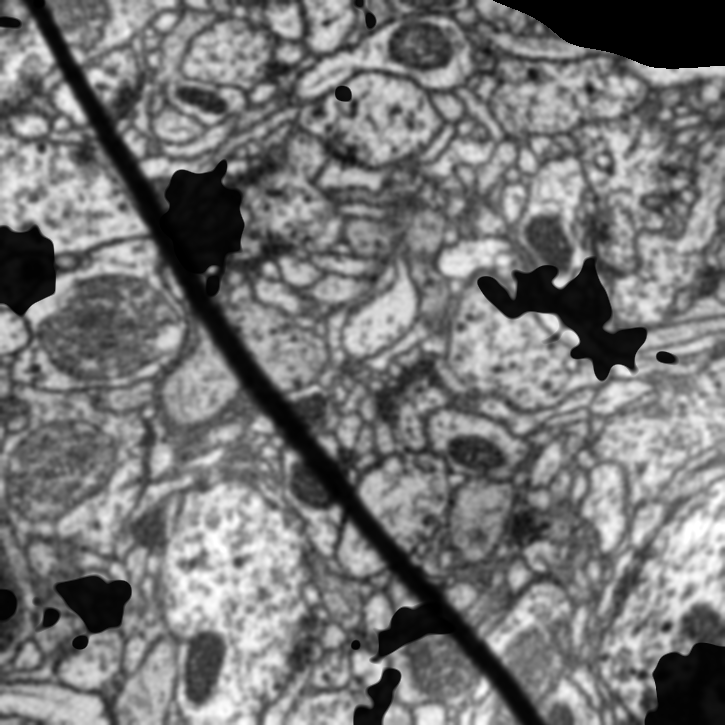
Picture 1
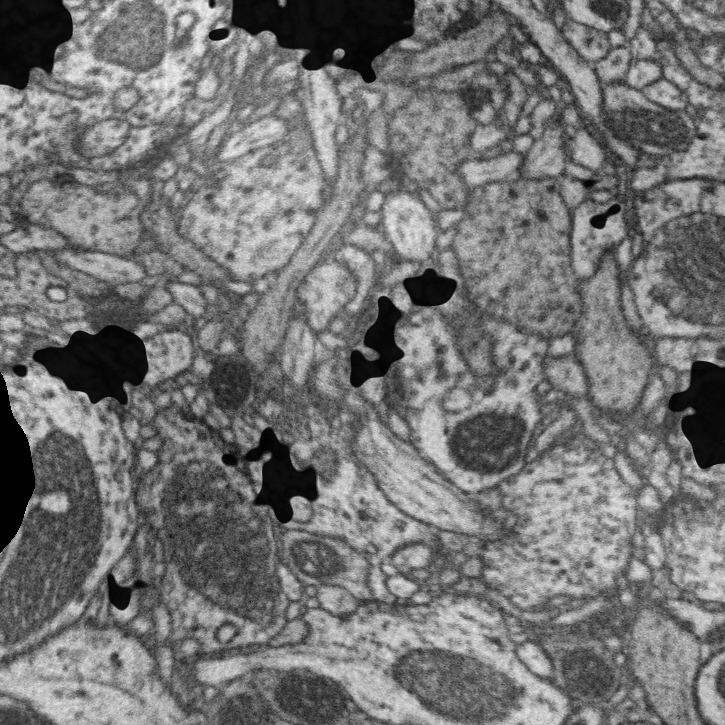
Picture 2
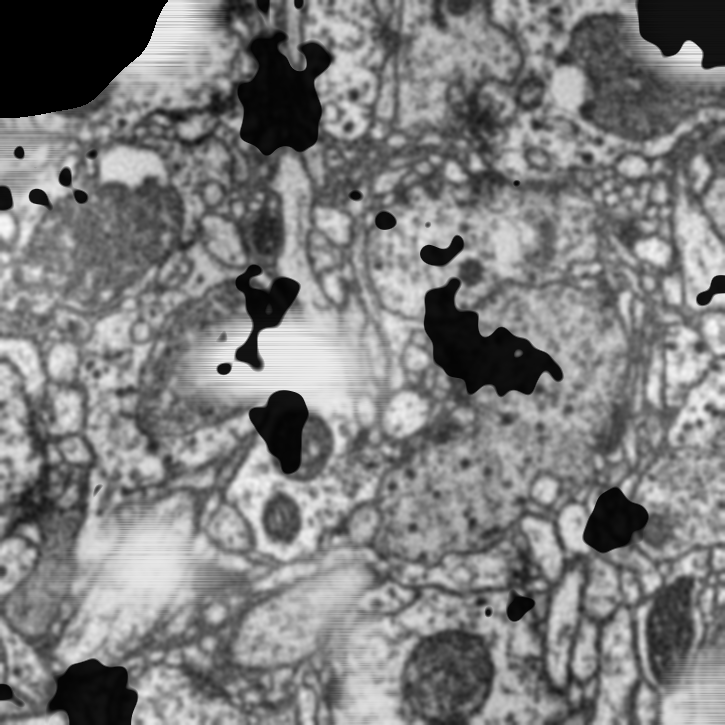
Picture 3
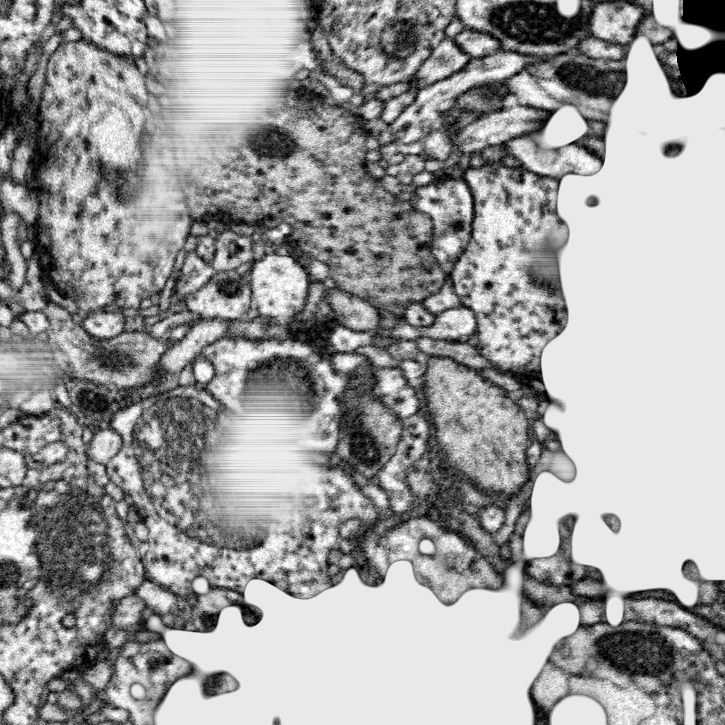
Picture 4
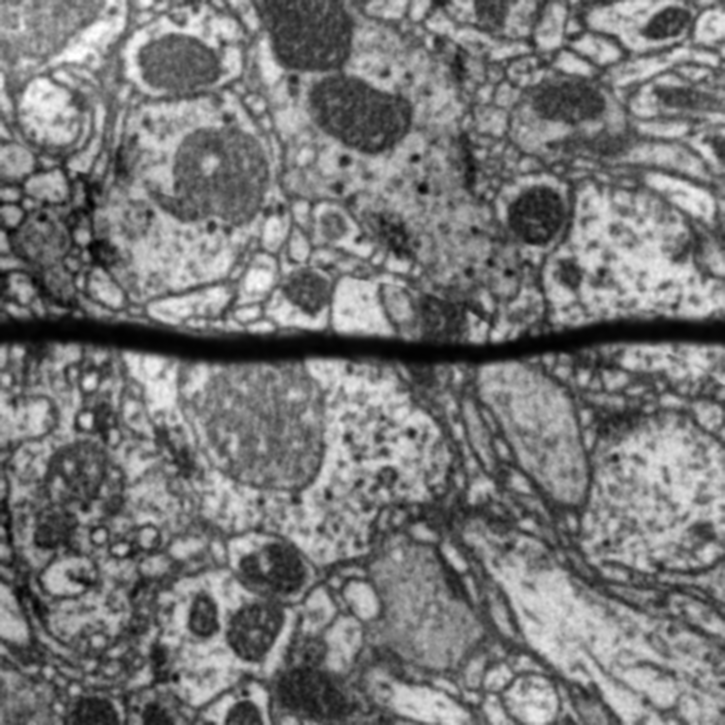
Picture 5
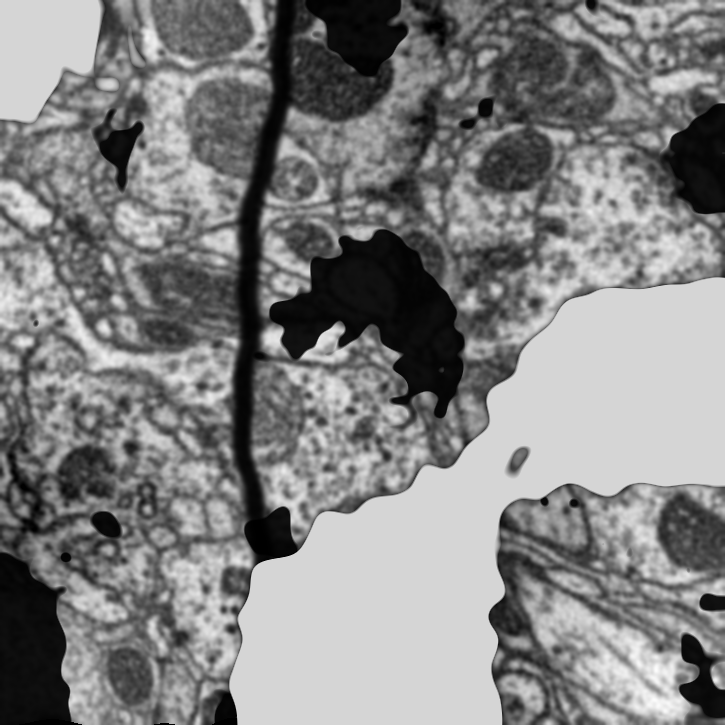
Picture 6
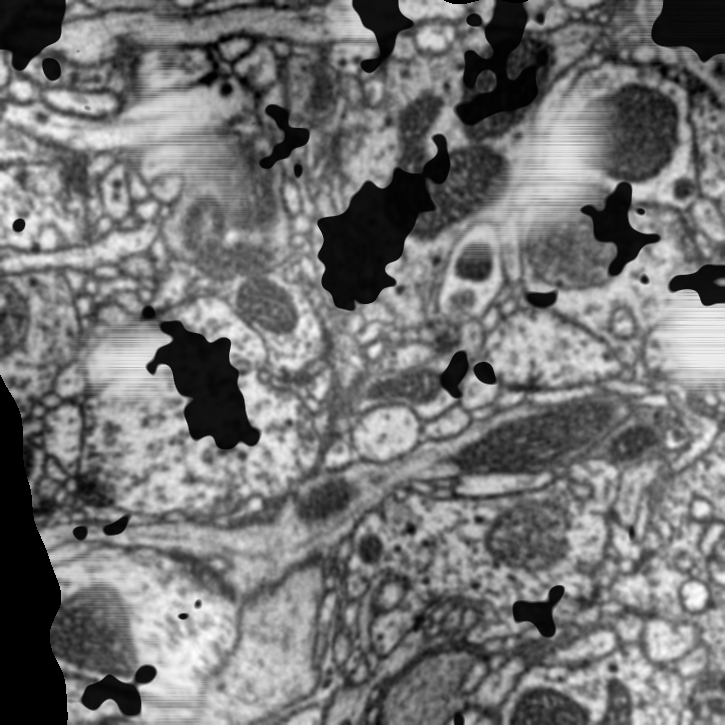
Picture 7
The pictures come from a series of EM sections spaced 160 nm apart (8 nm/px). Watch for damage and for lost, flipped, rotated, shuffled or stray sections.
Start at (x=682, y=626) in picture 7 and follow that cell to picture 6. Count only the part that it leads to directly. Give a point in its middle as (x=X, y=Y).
(x=185, y=518)

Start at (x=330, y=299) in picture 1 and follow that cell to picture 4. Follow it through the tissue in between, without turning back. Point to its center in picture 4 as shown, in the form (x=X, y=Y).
(x=500, y=127)

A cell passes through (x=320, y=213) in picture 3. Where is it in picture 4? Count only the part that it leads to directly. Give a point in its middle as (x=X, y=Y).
(x=103, y=324)

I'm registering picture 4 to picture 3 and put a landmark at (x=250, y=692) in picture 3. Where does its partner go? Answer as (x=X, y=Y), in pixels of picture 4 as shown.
(x=548, y=449)

